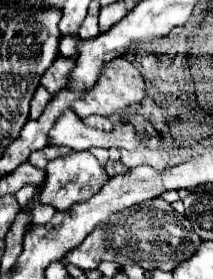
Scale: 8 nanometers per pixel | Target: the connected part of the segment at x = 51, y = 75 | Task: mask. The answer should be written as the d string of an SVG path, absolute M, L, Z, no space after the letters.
M56 59L56 63L44 73L44 79L40 79L40 85L50 91L52 95L56 95L56 91L60 93L62 89L66 89L68 85L68 75L74 69L74 61L72 59Z

